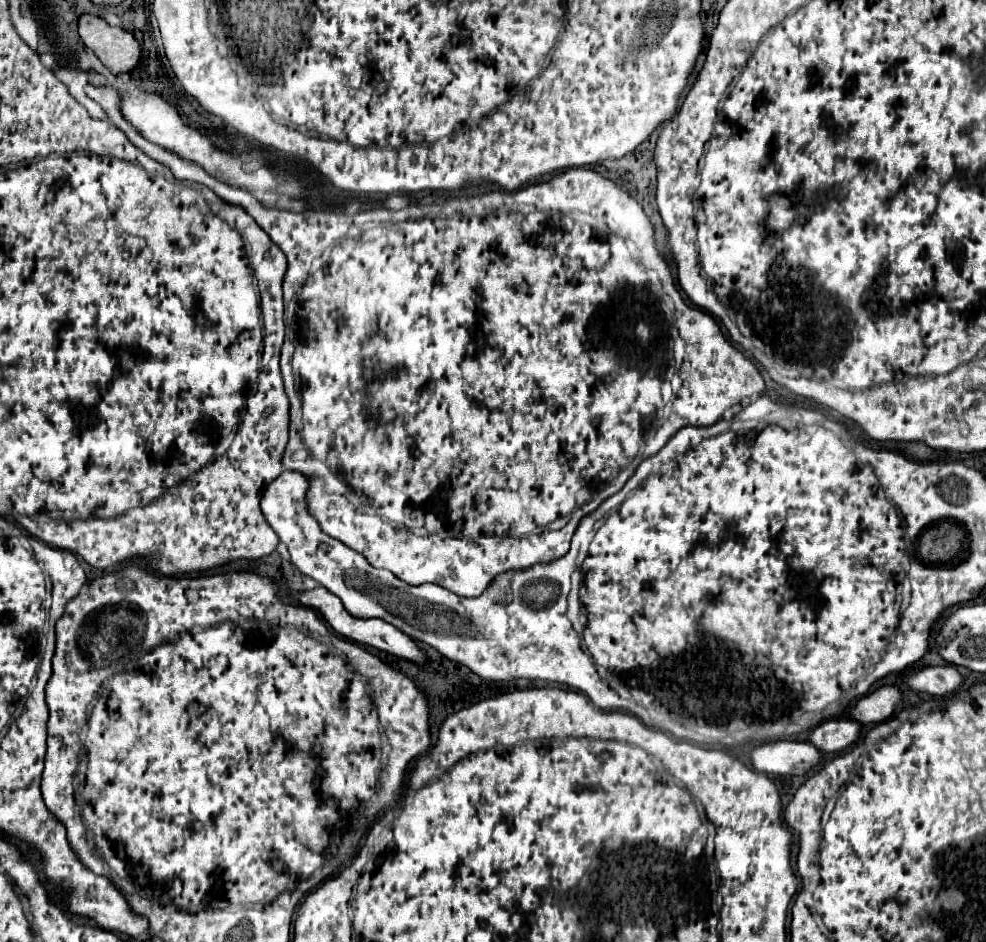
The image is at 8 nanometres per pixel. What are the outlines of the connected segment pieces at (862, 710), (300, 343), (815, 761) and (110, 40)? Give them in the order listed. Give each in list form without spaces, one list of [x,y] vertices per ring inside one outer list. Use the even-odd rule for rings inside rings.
[[[881,686],[875,692],[861,698],[851,708],[851,718],[861,724],[879,724],[893,716],[895,708],[901,704],[903,696],[897,686]]]
[[[85,86],[83,90],[85,90],[85,94],[87,94],[93,102],[97,102],[97,104],[105,110],[107,118],[111,120],[111,124],[115,124],[121,132],[125,132],[125,136],[131,140],[131,144],[135,144],[139,150],[147,152],[147,156],[151,156],[153,160],[159,160],[161,164],[165,164],[167,168],[171,168],[171,172],[173,172],[173,176],[175,176],[177,180],[199,182],[199,184],[207,186],[209,190],[213,190],[213,192],[215,192],[219,198],[223,198],[225,202],[229,202],[229,204],[239,204],[239,206],[245,208],[245,212],[247,212],[249,216],[253,216],[255,222],[269,234],[269,238],[273,240],[273,244],[283,246],[283,250],[285,250],[285,254],[287,254],[287,262],[289,262],[289,268],[287,268],[283,279],[283,299],[285,306],[287,306],[287,312],[289,312],[289,314],[287,314],[287,320],[289,320],[287,324],[289,324],[289,328],[293,326],[293,332],[295,332],[295,344],[293,344],[293,338],[291,338],[291,340],[287,338],[287,342],[283,344],[283,350],[281,350],[281,373],[283,372],[282,377],[283,380],[285,380],[285,390],[287,390],[287,396],[289,396],[289,402],[291,402],[291,426],[289,426],[289,442],[287,442],[287,450],[285,450],[285,456],[283,456],[283,466],[285,466],[287,470],[301,472],[301,474],[305,474],[305,476],[311,480],[309,494],[307,494],[307,504],[309,504],[311,514],[317,518],[317,522],[319,522],[319,526],[321,526],[321,530],[323,530],[325,534],[329,534],[329,536],[341,540],[345,546],[349,546],[349,548],[357,550],[359,554],[363,554],[363,556],[367,558],[367,562],[373,564],[375,568],[391,570],[399,580],[405,580],[407,584],[419,586],[419,584],[425,584],[425,582],[433,582],[433,584],[439,584],[439,586],[447,588],[449,592],[453,592],[453,594],[457,594],[457,596],[479,596],[479,594],[483,594],[483,590],[489,586],[489,582],[491,582],[497,574],[501,574],[501,572],[507,572],[507,570],[523,570],[523,568],[529,568],[529,566],[533,566],[533,564],[537,564],[537,562],[549,562],[549,560],[557,560],[557,558],[565,556],[567,550],[569,550],[571,536],[573,536],[573,532],[575,532],[579,520],[581,520],[583,516],[591,514],[603,500],[607,500],[609,496],[613,496],[615,492],[619,492],[625,485],[625,482],[627,482],[627,478],[635,472],[635,468],[639,466],[639,462],[645,460],[645,458],[649,458],[649,456],[655,454],[657,450],[661,450],[661,448],[665,446],[665,442],[667,442],[677,430],[681,430],[683,426],[711,426],[711,424],[715,424],[715,422],[723,416],[723,412],[725,412],[729,406],[739,404],[743,396],[753,396],[753,394],[759,396],[759,394],[765,390],[763,376],[759,374],[757,366],[755,366],[749,358],[745,358],[739,350],[735,350],[735,348],[725,340],[725,336],[723,336],[721,328],[717,326],[715,318],[709,316],[707,312],[701,312],[698,308],[691,308],[691,306],[687,306],[687,304],[683,302],[681,294],[677,290],[669,262],[657,251],[657,248],[655,248],[655,230],[653,230],[653,224],[649,222],[647,214],[643,212],[643,206],[641,206],[635,198],[631,198],[625,190],[621,190],[617,184],[613,184],[611,180],[603,178],[601,174],[590,168],[581,167],[567,169],[567,172],[560,172],[559,174],[556,173],[552,175],[548,182],[542,181],[533,183],[531,186],[527,186],[525,190],[519,190],[519,192],[506,193],[503,191],[494,191],[474,197],[451,198],[442,204],[414,204],[403,209],[397,209],[398,200],[392,200],[392,208],[394,208],[393,202],[396,208],[392,209],[390,208],[391,199],[398,197],[390,197],[385,200],[381,206],[376,208],[373,207],[372,209],[369,209],[369,202],[354,201],[346,205],[344,204],[344,207],[341,207],[339,204],[335,204],[328,200],[328,203],[326,203],[327,205],[324,204],[323,207],[319,209],[312,208],[303,210],[302,212],[279,210],[279,208],[271,208],[271,206],[261,204],[257,198],[253,198],[253,194],[249,194],[249,192],[245,192],[245,190],[239,190],[239,188],[233,188],[233,186],[227,186],[227,184],[215,180],[213,176],[209,176],[209,174],[207,174],[203,168],[199,168],[197,164],[183,162],[183,160],[181,160],[179,156],[175,156],[173,152],[169,152],[169,150],[157,146],[157,144],[145,140],[145,138],[143,138],[143,136],[141,136],[121,114],[119,114],[119,96],[117,96],[117,92],[113,92],[111,88]],[[295,296],[297,296],[297,306],[293,308],[293,306],[289,306],[289,304],[293,302]],[[665,400],[669,400],[669,406],[667,406],[667,422],[661,422],[661,424],[659,424],[661,428],[659,428],[651,438],[647,438],[647,442],[645,442],[643,424],[647,424],[647,422],[651,424],[653,420],[657,420],[657,418],[661,416],[659,412],[663,412]],[[565,516],[567,516],[569,520],[567,520],[567,524],[565,524],[563,528],[559,528],[559,530],[549,530],[549,528],[547,528],[551,522],[555,522],[557,518],[565,518]]]
[[[777,740],[765,742],[751,750],[751,760],[755,770],[763,774],[791,774],[803,776],[815,766],[819,766],[823,752],[809,742]]]
[[[79,16],[79,38],[113,74],[129,72],[139,62],[141,46],[137,40],[127,30],[109,26],[99,16]]]

